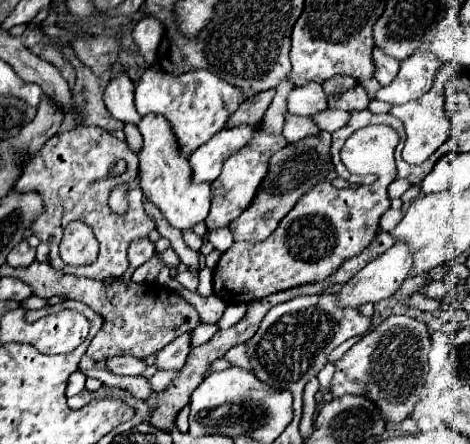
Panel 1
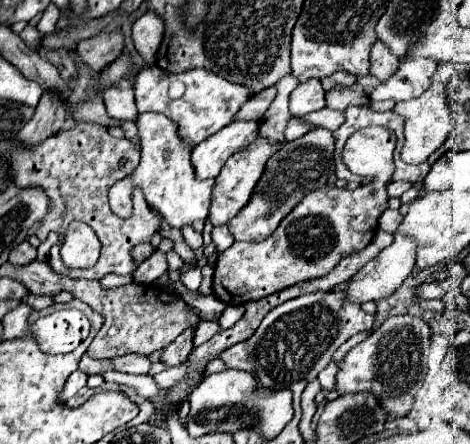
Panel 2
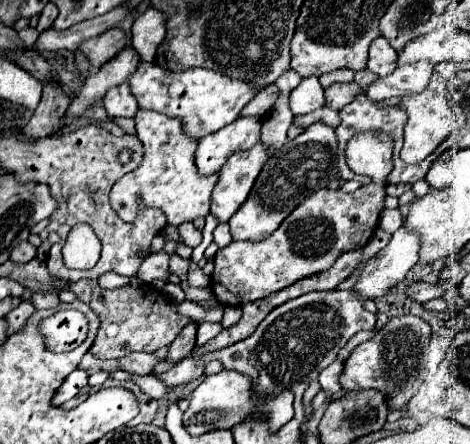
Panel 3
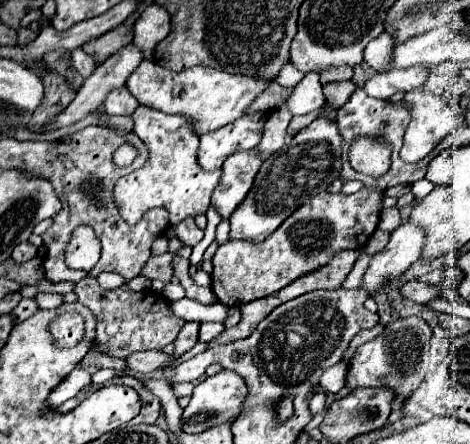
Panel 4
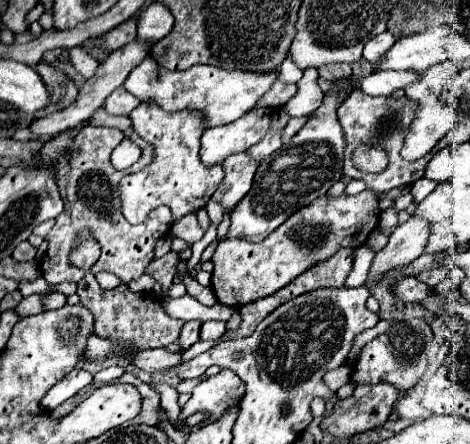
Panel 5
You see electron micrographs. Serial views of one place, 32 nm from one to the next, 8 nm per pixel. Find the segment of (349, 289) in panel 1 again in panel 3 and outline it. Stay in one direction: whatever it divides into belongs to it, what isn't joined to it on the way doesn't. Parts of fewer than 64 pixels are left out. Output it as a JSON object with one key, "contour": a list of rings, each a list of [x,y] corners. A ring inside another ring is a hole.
{"contour":[[[400,226],[392,234],[390,244],[366,262],[366,268],[362,270],[354,290],[360,292],[360,296],[372,300],[384,296],[418,262],[418,250],[420,234]]]}

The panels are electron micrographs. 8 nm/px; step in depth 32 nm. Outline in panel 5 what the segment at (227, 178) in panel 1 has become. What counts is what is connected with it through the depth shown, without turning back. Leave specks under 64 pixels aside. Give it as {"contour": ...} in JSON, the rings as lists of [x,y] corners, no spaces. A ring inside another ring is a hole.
{"contour":[[[244,152],[228,156],[224,160],[226,176],[212,198],[218,200],[226,212],[230,212],[250,190],[256,168],[258,168],[258,164],[254,160],[250,160]]]}

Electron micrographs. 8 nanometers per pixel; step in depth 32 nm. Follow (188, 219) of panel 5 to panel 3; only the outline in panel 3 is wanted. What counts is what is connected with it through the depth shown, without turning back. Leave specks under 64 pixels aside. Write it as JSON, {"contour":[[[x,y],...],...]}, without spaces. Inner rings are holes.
{"contour":[[[192,222],[180,224],[180,226],[178,226],[178,234],[180,234],[180,240],[182,240],[186,246],[190,246],[190,248],[194,248],[194,246],[198,246],[198,244],[202,242],[202,232],[200,232]]]}

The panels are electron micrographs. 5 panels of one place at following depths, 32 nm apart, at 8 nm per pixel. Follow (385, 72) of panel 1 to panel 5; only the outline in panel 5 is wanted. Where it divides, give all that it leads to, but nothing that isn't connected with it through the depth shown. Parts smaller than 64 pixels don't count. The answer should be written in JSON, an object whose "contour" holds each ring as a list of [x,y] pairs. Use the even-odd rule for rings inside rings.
{"contour":[[[382,32],[378,36],[374,36],[366,46],[364,46],[364,58],[370,64],[376,64],[376,60],[380,60],[380,56],[396,42],[396,38],[390,32]]]}

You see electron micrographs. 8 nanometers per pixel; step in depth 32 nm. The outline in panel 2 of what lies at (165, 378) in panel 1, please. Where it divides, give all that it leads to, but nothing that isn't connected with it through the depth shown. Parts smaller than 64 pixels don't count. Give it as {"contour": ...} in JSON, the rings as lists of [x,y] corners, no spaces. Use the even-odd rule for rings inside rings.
{"contour":[[[186,360],[186,362],[180,364],[180,366],[174,366],[174,368],[168,368],[168,370],[160,372],[160,374],[156,374],[154,380],[158,382],[160,388],[172,388],[174,384],[186,380],[188,376],[190,376],[190,364],[188,364],[188,360]]]}

